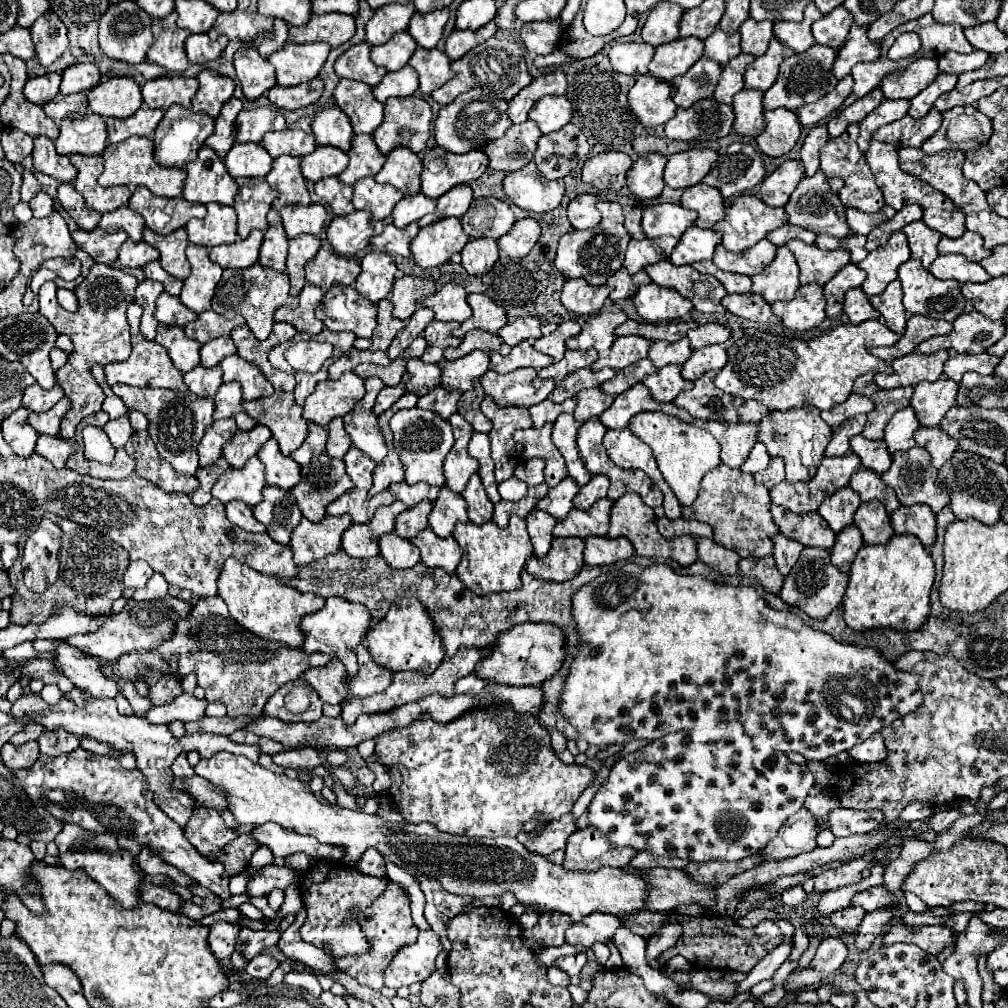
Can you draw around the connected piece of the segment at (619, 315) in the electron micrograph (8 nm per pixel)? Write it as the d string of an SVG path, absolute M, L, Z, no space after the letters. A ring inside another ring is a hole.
M598 312L588 316L580 334L568 338L566 348L572 350L588 350L594 348L598 352L606 352L614 342L614 330L626 322L624 312Z

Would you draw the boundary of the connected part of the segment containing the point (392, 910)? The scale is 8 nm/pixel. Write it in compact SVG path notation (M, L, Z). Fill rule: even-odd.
M388 882L384 894L380 898L376 898L376 902L360 912L356 912L356 920L360 924L360 928L364 930L366 940L372 946L372 952L360 954L360 956L344 956L344 958L334 958L334 966L336 970L346 972L348 976L356 978L360 984L370 986L374 990L380 990L384 986L384 970L388 968L388 964L392 962L392 956L408 944L414 944L418 938L418 928L412 922L410 916L410 896L408 890L402 888L396 882Z

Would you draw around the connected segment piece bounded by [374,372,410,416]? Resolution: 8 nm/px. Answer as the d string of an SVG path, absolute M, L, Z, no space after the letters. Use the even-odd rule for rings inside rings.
M406 372L404 376L402 376L402 382L398 384L398 386L392 386L392 388L384 388L380 394L378 394L378 398L376 398L376 404L374 404L374 414L376 416L380 416L382 412L386 412L404 392L406 392L406 382L410 380L410 374Z

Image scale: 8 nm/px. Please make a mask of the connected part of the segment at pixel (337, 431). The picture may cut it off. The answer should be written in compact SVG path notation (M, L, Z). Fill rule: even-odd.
M334 418L330 424L328 424L328 430L330 430L330 436L328 436L328 442L326 442L326 452L330 458L344 458L348 448L352 446L352 440L348 438L346 430L344 430L344 422L342 418Z

